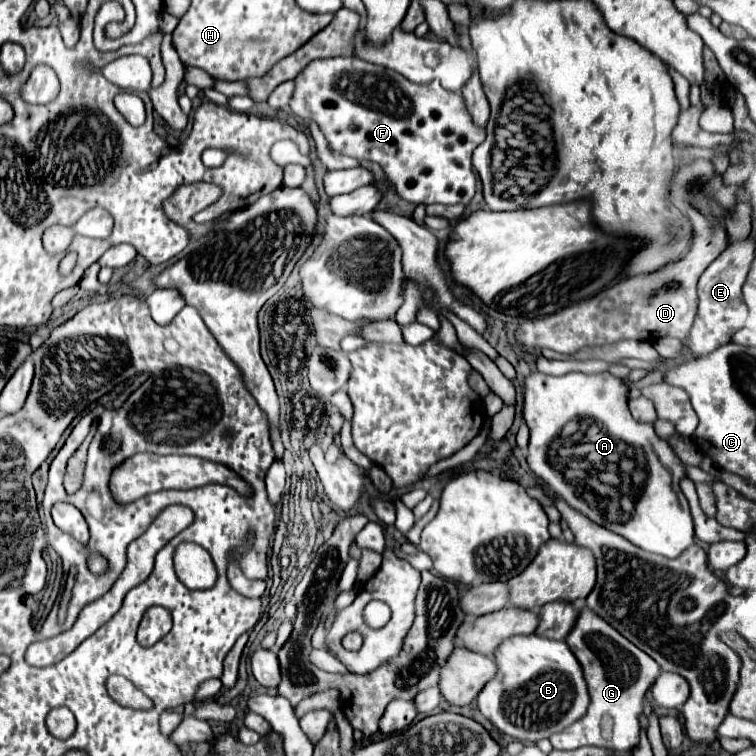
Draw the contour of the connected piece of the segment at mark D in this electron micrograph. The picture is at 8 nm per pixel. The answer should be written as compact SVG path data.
M696 208L688 210L686 214L694 226L694 240L682 260L668 264L652 274L620 280L600 294L568 306L556 314L522 322L514 332L516 344L524 348L550 348L554 352L572 356L586 346L608 346L620 340L656 342L664 336L686 340L694 316L698 314L698 278L708 268L708 264L728 246L728 234L722 226L712 224Z

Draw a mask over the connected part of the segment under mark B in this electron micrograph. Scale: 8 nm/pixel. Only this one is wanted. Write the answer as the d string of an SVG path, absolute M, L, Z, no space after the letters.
M536 634L514 636L496 648L494 662L498 672L482 688L476 704L482 716L486 716L500 732L534 744L566 730L584 716L590 696L580 664L564 640L548 640Z

